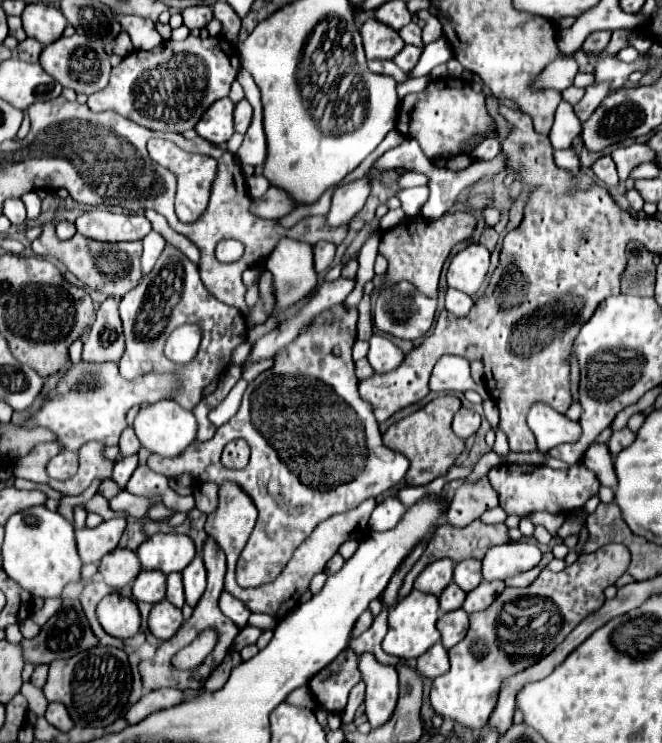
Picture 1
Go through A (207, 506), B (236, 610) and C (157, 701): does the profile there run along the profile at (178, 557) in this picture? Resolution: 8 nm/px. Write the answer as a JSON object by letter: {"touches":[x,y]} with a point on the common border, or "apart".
{"A":"apart","B":"apart","C":"apart"}

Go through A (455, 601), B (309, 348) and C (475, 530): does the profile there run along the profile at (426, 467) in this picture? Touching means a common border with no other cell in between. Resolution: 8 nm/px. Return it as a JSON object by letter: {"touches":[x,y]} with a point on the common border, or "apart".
{"A":"apart","B":{"touches":[400,452]},"C":"apart"}

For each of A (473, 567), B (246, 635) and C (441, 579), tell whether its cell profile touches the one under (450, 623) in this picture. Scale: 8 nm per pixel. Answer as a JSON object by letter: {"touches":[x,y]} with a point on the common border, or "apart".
{"A":"apart","B":"apart","C":"apart"}

